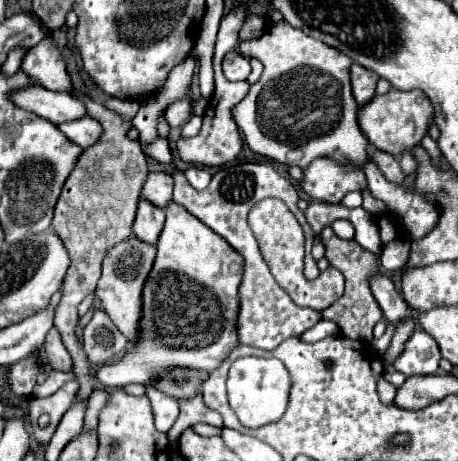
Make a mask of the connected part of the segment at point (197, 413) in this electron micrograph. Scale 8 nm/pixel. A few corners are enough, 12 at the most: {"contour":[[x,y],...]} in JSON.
{"contour":[[200,396],[180,402],[180,416],[168,432],[170,444],[198,422],[222,426]]}

